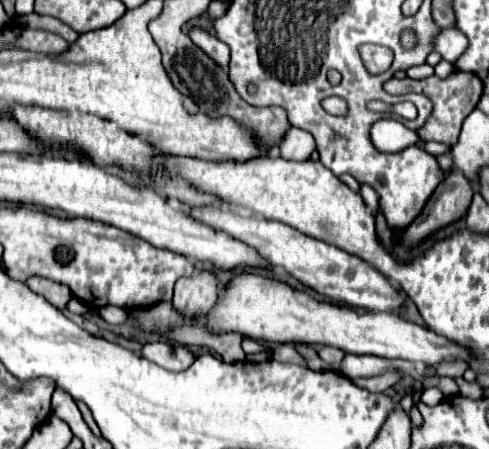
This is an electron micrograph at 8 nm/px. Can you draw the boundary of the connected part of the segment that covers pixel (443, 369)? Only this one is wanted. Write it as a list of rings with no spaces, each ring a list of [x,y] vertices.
[[[451,361],[451,363],[441,363],[439,367],[437,367],[437,373],[439,375],[449,375],[451,379],[453,377],[459,377],[459,375],[463,375],[463,371],[467,369],[467,365],[461,361],[461,363],[457,363],[457,361]]]

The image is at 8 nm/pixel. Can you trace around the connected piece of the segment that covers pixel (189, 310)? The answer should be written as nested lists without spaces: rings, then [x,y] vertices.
[[[197,271],[191,277],[181,277],[175,285],[173,305],[185,315],[207,313],[217,297],[219,279],[215,271]]]

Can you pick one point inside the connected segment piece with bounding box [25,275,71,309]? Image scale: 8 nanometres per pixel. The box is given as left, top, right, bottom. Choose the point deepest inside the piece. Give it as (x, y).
(55, 293)

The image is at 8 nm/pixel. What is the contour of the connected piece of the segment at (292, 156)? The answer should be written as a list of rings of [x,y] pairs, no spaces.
[[[293,127],[291,133],[287,133],[285,139],[281,141],[281,157],[289,161],[307,161],[313,151],[315,151],[313,137],[297,127]]]

